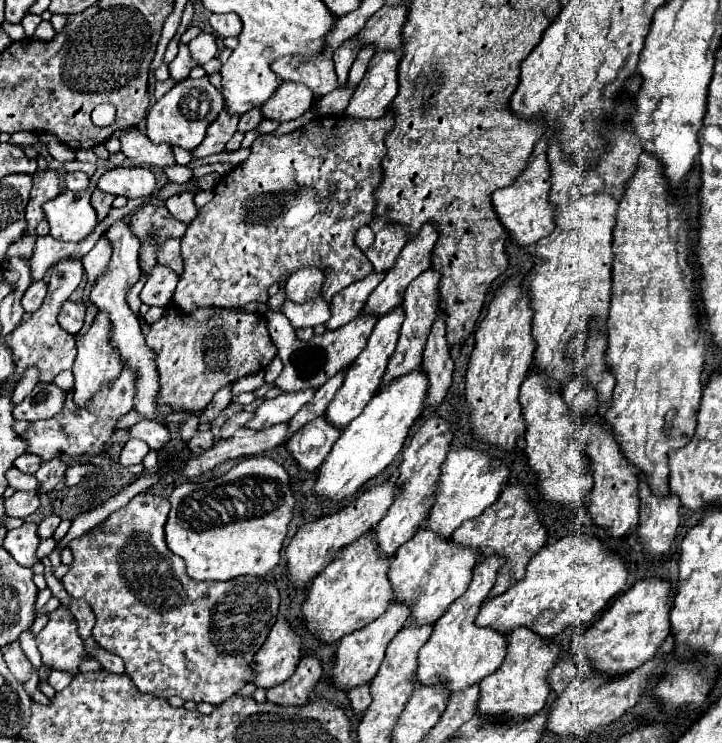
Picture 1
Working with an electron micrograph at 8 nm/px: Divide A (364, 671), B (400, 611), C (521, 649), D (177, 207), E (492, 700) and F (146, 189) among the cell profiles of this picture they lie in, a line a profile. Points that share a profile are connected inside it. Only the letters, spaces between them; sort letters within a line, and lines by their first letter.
A B
C E
D
F

